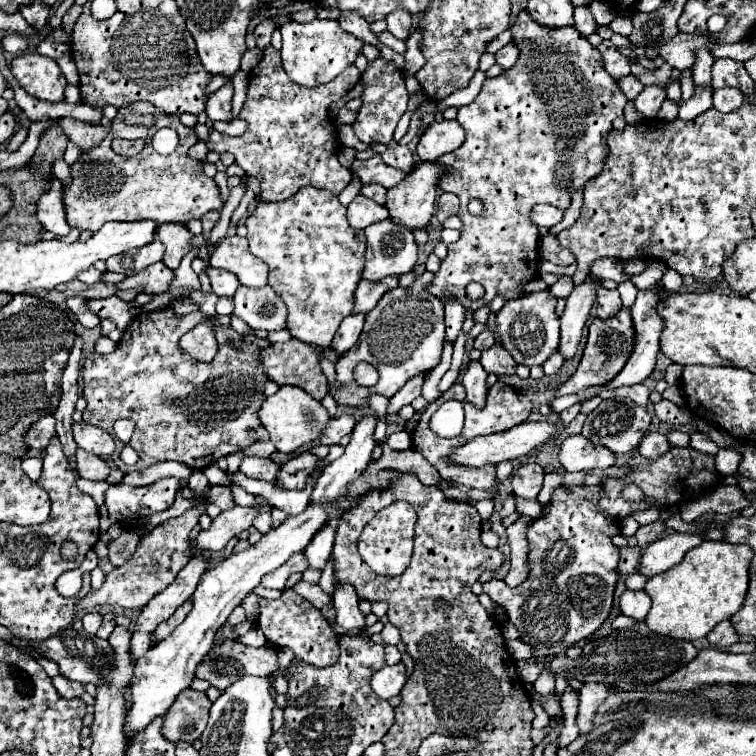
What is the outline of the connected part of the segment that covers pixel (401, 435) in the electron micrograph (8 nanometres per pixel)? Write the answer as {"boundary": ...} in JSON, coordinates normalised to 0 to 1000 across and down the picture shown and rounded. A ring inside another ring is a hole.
{"boundary":[[[537,569],[521,571],[521,574],[516,574],[516,577],[513,577],[511,587],[513,587],[519,595],[526,595],[526,598],[540,595],[540,593],[542,593],[542,574],[540,574]]]}

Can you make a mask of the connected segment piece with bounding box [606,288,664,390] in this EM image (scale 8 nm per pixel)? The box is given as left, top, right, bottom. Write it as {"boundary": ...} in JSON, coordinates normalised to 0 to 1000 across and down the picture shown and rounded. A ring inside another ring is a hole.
{"boundary":[[[876,381],[870,384],[849,384],[844,386],[841,392],[841,399],[836,405],[836,429],[839,429],[839,463],[828,479],[828,484],[823,487],[823,492],[807,503],[802,508],[804,516],[815,516],[820,511],[839,511],[839,508],[847,508],[849,503],[854,503],[862,489],[865,489],[865,481],[868,481],[868,471],[870,471],[870,460],[873,460],[873,442],[876,442],[876,421],[868,415],[868,402],[878,397],[878,389],[876,389]]]}

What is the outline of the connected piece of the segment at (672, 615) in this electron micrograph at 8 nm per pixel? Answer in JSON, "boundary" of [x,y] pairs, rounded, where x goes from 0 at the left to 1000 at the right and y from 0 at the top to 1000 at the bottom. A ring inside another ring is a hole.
{"boundary":[[[929,717],[910,728],[899,746],[881,759],[870,759],[854,770],[852,783],[862,791],[862,804],[854,815],[854,828],[884,844],[923,847],[931,844],[950,823],[968,817],[981,802],[989,783],[989,749],[995,725],[984,720]]]}

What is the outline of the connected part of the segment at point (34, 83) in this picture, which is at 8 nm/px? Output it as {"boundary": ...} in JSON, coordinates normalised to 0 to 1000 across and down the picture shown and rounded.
{"boundary":[[[50,69],[21,74],[13,82],[13,93],[24,111],[45,130],[61,135],[82,135],[87,103],[69,77]]]}

